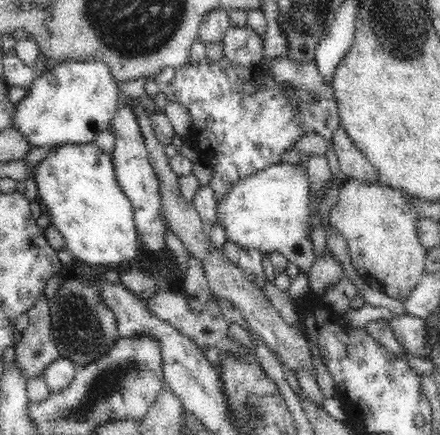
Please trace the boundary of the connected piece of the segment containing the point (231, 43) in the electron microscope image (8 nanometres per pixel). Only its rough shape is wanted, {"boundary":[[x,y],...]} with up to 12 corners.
{"boundary":[[248,25],[228,27],[223,56],[252,70],[264,59],[264,41]]}

